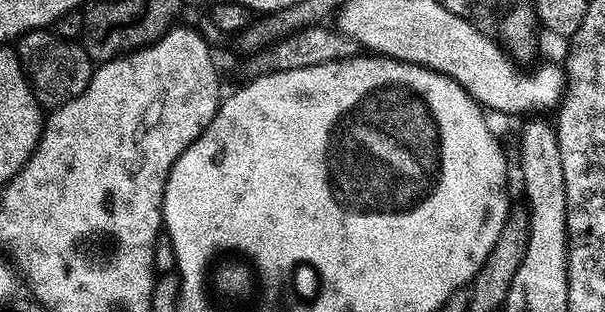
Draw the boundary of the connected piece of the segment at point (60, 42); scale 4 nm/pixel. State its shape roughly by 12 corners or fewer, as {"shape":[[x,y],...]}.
{"shape":[[53,29],[17,39],[39,106],[68,104],[96,69],[88,52]]}

